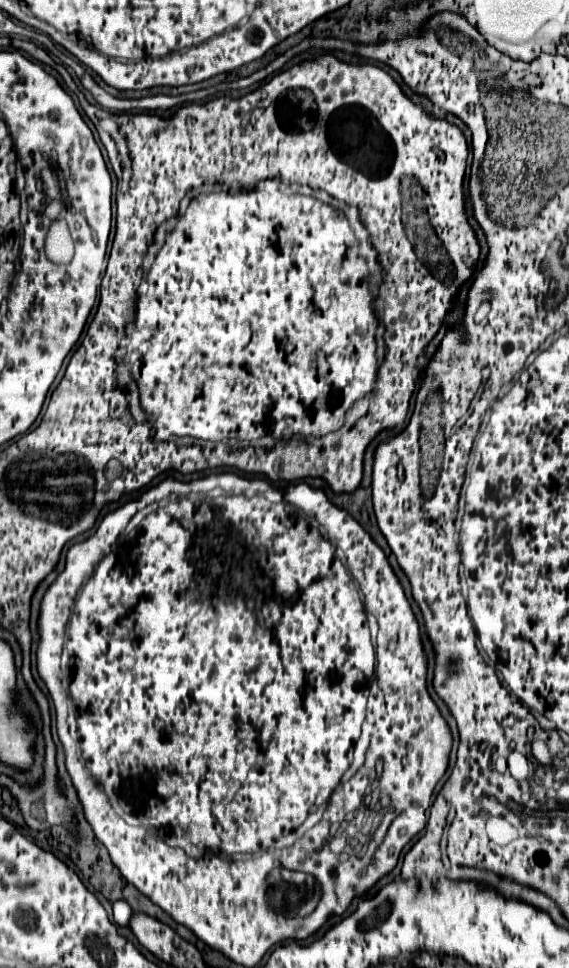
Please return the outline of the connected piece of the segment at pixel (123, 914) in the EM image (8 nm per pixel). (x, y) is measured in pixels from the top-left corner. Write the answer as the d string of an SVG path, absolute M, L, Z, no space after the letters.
M116 900L116 902L112 902L112 908L114 908L114 920L120 926L128 926L128 920L130 920L130 914L132 914L132 908L128 906L128 902Z

